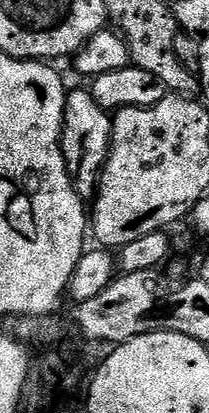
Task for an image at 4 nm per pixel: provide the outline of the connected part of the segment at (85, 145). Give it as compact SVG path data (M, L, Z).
M86 87L79 88L76 92L68 91L63 115L63 157L75 193L85 202L94 201L103 167L107 165L107 155L111 149L112 119L112 113L102 108Z

